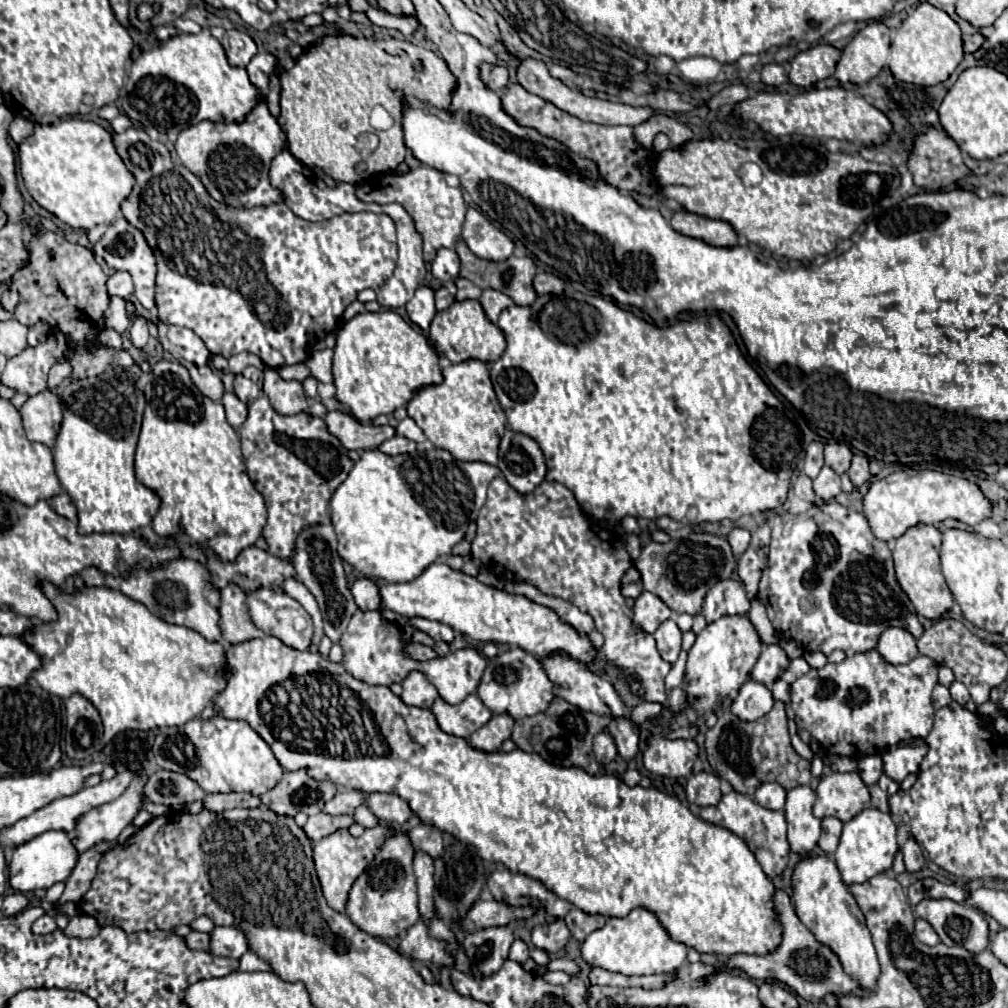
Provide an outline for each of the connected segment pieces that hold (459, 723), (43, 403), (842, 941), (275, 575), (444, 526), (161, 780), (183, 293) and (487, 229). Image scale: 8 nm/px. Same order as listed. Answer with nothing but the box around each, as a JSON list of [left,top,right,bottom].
[[432,695,492,739],[18,391,62,447],[792,855,880,991],[206,547,294,591],[330,447,502,583],[142,769,206,807],[112,129,396,367],[460,207,514,261]]

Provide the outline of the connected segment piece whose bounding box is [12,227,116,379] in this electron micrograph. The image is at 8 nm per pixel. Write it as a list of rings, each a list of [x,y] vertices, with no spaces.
[[[44,227],[32,231],[24,243],[28,249],[28,263],[12,277],[12,289],[20,295],[20,303],[12,311],[12,317],[26,327],[44,321],[52,331],[66,335],[66,361],[72,367],[72,379],[86,379],[114,369],[116,349],[98,343],[98,333],[104,329],[102,319],[110,295],[106,291],[106,275],[96,263],[94,253]]]

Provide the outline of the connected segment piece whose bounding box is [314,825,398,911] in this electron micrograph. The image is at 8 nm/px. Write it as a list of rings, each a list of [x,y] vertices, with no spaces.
[[[380,825],[376,829],[368,829],[362,837],[352,837],[348,833],[348,829],[338,829],[332,835],[322,837],[318,843],[314,843],[314,865],[316,865],[316,875],[322,887],[322,893],[328,901],[328,905],[336,911],[344,911],[346,907],[346,899],[348,899],[348,891],[352,887],[352,883],[362,875],[362,871],[368,867],[368,863],[376,857],[380,845],[396,835],[398,831],[394,831],[390,825]]]

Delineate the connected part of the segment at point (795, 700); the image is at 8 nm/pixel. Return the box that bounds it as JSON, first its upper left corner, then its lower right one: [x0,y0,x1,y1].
[790,649,938,759]

